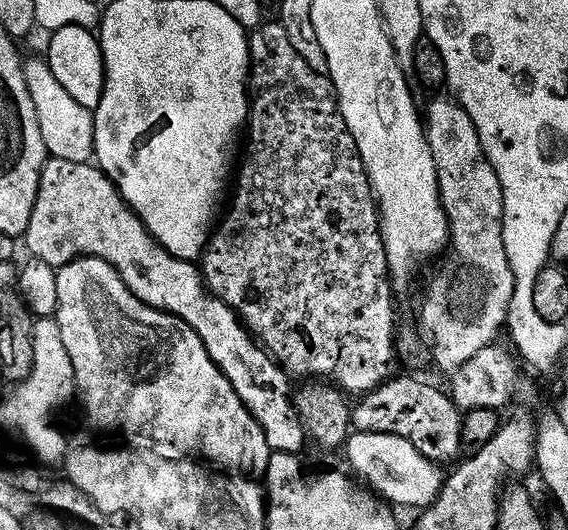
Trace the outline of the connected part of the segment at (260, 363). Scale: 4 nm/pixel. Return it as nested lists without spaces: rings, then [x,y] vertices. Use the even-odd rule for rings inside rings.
[[[48,156],[43,164],[37,197],[33,203],[33,211],[25,231],[21,234],[21,241],[27,244],[31,257],[36,257],[44,263],[58,267],[69,263],[75,257],[100,257],[105,259],[121,275],[121,279],[149,307],[163,309],[180,317],[205,343],[205,351],[213,363],[229,379],[233,391],[245,403],[245,407],[257,419],[261,431],[267,440],[268,450],[276,453],[298,454],[299,448],[305,445],[305,434],[299,423],[299,412],[295,409],[293,400],[293,381],[286,369],[255,340],[250,329],[239,320],[239,314],[219,297],[215,297],[203,282],[200,266],[193,261],[177,259],[149,235],[149,231],[141,223],[141,219],[134,213],[125,199],[117,191],[117,187],[102,173],[98,165],[91,161],[70,161],[60,157]]]

